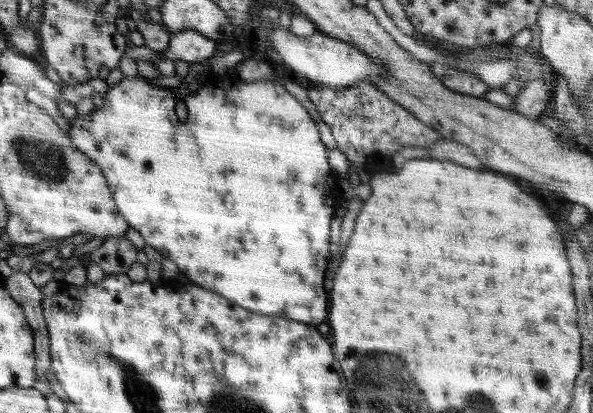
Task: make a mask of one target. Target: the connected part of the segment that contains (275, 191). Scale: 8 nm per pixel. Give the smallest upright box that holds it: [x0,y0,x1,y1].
[67,76,345,326]

